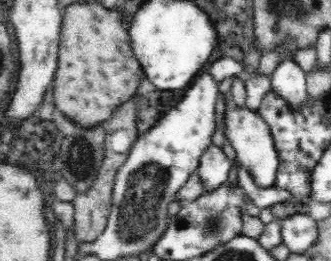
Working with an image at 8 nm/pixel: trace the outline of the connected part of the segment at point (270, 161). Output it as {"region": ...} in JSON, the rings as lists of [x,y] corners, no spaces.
{"region":[[[231,104],[225,112],[225,124],[225,138],[228,138],[228,142],[236,151],[237,161],[241,168],[252,176],[255,184],[260,186],[260,188],[274,186],[279,158],[277,158],[277,150],[275,144],[273,144],[273,136],[268,123],[257,111]]]}

